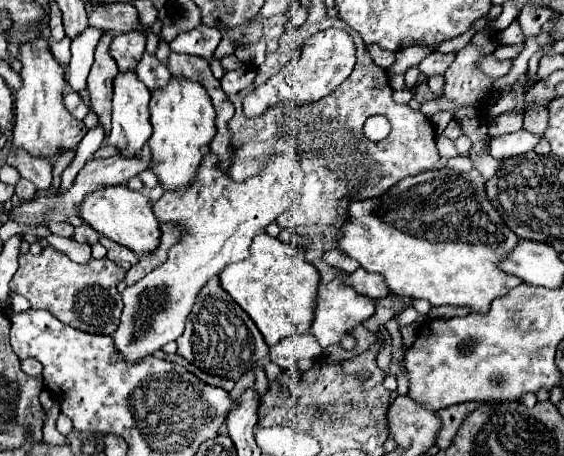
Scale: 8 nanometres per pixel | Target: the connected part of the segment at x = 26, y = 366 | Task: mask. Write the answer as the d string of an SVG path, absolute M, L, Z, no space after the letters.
M25 358L25 360L21 360L21 368L23 368L23 372L29 374L29 376L35 376L35 378L41 376L41 364L39 364L35 358Z

